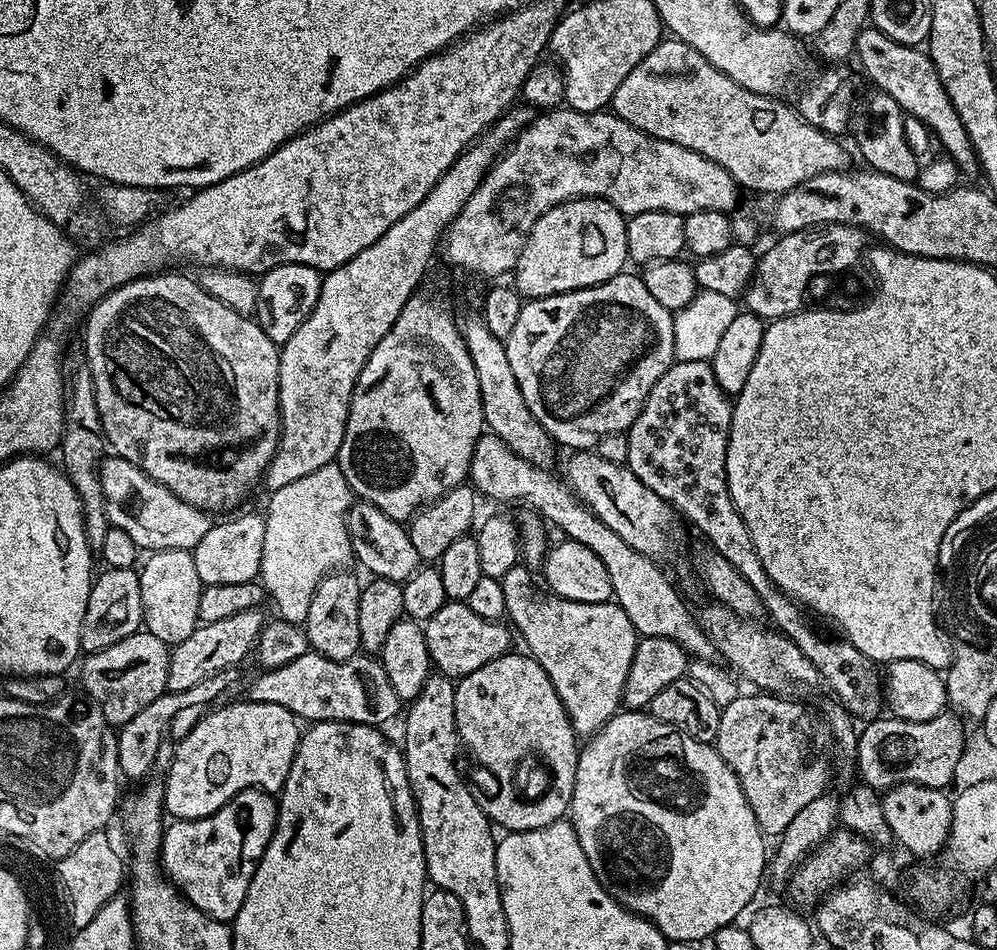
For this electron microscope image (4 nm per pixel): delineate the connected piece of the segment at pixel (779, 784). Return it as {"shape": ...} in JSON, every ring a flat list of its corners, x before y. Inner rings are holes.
{"shape":[[742,694,730,702,720,713,718,734,714,741,716,753,734,770,742,790,746,794,746,802,750,802,750,810,754,810,754,818,758,818,758,826,765,837,776,838,787,830,800,810,810,802,823,795,829,787,828,775,832,772,832,764,828,761,828,744,833,743,831,732,823,719,820,720,812,712,803,708,803,703,792,698,773,696,771,694]]}

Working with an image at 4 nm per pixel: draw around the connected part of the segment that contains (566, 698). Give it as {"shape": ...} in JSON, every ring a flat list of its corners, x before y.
{"shape":[[519,563,499,580,502,595,506,598,507,619,518,636,520,631,520,636,528,647,525,649,540,663,542,670,546,670,550,682,554,682,554,690,558,690,558,698,562,698,562,706,572,719,572,729,576,731,577,737,591,738,610,717,621,711,626,676,630,674,630,664,634,662,638,639,636,627,630,618,626,618,626,610,622,610,619,604,564,600,561,596,553,596,539,583,536,585,531,574,533,573,523,563]]}

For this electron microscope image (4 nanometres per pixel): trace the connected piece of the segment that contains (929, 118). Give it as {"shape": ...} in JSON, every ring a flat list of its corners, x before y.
{"shape":[[866,26,856,39,855,55,860,56,865,74,876,83,873,85,879,91,890,94,890,98,894,98,894,102,898,102,898,106,909,117,920,119,928,127,935,143,944,147,943,151,957,164,961,173,977,171,977,158,966,127,951,104,951,98,943,89,942,81,927,51,892,41,876,27]]}

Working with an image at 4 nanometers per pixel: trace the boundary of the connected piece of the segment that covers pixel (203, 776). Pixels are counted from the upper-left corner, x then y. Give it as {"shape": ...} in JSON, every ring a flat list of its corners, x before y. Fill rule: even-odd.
{"shape":[[245,699,243,703,244,704,228,704,225,708,213,707,211,709,213,712,210,713,209,716,202,717,201,720,185,734,184,741,182,741,180,745,178,743,175,745,172,754,172,765,166,769,167,775,163,777,164,811,169,817,178,820,200,820,204,816,214,814,230,798,234,798,239,792,245,792,247,788,263,788,266,792,276,794,284,787,286,774,290,774,290,766,294,762,294,754,296,753,297,746,300,744,302,735,302,728,299,728,301,725,298,723,298,718,290,710,286,710,286,706,274,706,273,704,267,704,266,702,254,702,249,699]]}

